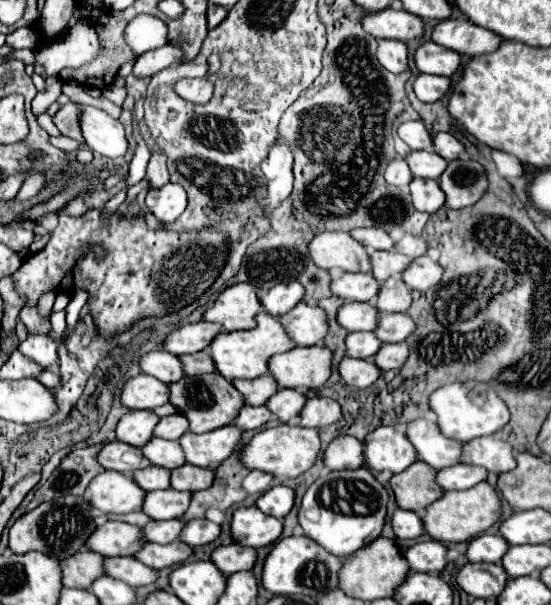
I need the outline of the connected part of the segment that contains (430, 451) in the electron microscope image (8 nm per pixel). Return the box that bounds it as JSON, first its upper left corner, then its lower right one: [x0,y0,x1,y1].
[406,420,462,470]

